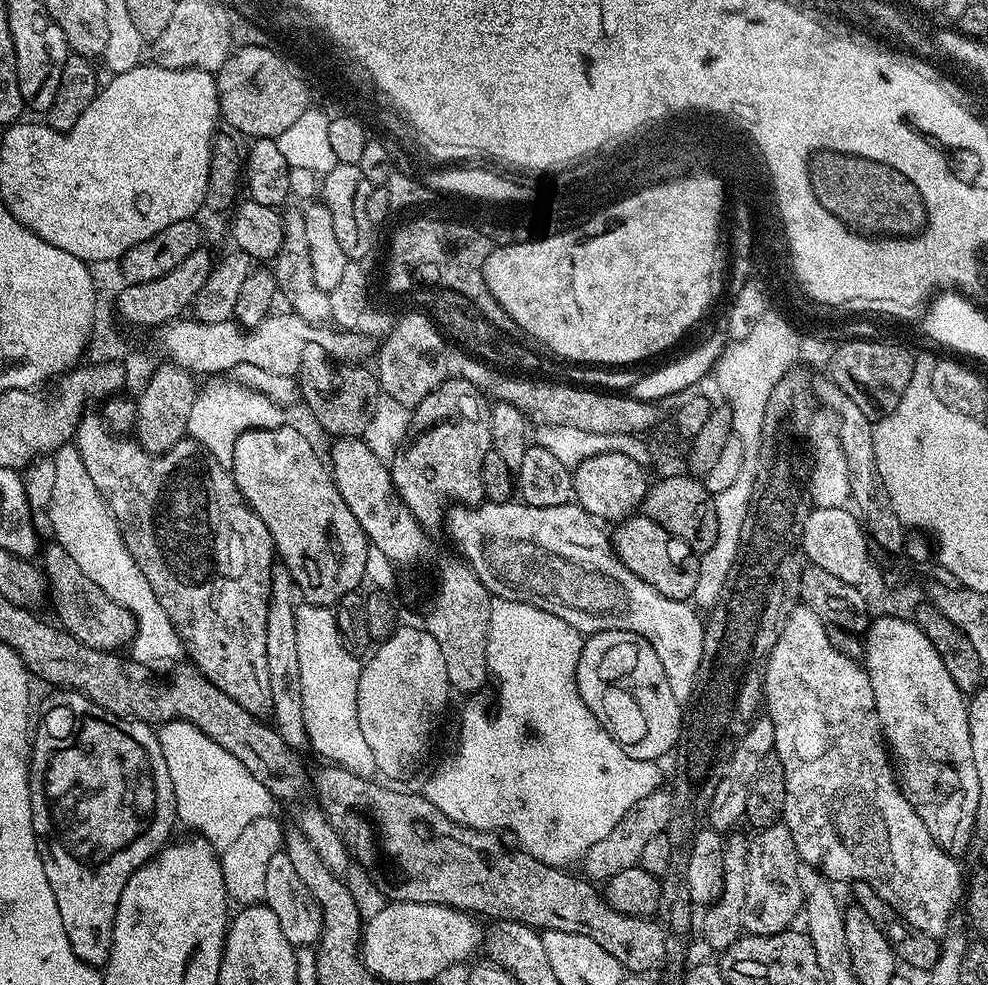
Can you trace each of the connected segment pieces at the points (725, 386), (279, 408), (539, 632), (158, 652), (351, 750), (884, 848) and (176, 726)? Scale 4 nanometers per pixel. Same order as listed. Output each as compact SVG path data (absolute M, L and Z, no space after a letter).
M767 320L757 324L749 340L740 341L736 348L725 347L714 367L716 384L724 395L723 403L732 411L732 435L742 442L744 457L742 471L738 478L722 494L715 496L715 513L718 514L718 536L712 549L700 556L698 586L694 586L692 600L697 605L705 604L708 610L716 607L728 587L728 579L735 567L738 546L742 538L743 516L750 510L750 498L760 469L760 449L762 448L762 422L766 418L766 402L770 394L782 382L782 378L800 362L797 359L796 336L781 320Z
M214 376L209 380L211 381L205 387L203 385L196 395L194 406L190 410L187 432L188 436L199 442L223 468L231 469L234 458L234 445L241 434L249 432L251 429L278 429L285 427L288 422L285 414L287 411L283 405L274 403L268 396L246 387L235 379Z
M493 599L490 606L490 622L488 623L488 641L486 642L486 658L488 659L488 670L491 679L496 680L496 713L491 716L480 704L468 704L464 708L464 713L460 716L460 749L437 770L432 776L432 781L424 788L423 799L428 804L438 806L446 818L464 825L465 828L477 828L483 832L496 832L505 828L508 832L516 835L516 840L521 849L527 852L536 860L541 860L543 864L549 864L555 868L567 869L571 860L579 861L585 852L594 846L594 842L602 842L618 822L624 820L630 809L635 806L646 794L657 791L660 784L660 764L654 760L639 760L630 758L625 748L621 746L612 735L602 727L598 718L582 702L578 694L578 682L576 681L576 671L578 670L578 658L582 654L582 646L585 637L574 626L562 622L554 614L542 610L533 604L518 602L517 600L497 600Z
M67 451L55 453L54 463L54 494L48 503L46 515L52 523L55 543L62 545L83 568L87 576L92 577L95 584L100 584L102 590L114 602L118 602L126 610L132 612L136 621L136 631L130 641L132 656L136 660L172 660L181 655L182 645L176 627L166 618L166 610L148 591L146 574L138 570L138 562L132 560L130 550L123 546L124 539L120 533L118 522L108 508L108 501L98 494L98 486L86 474L86 466L79 454L68 460Z
M301 603L296 609L296 633L300 701L310 748L324 759L321 761L331 762L355 776L371 777L377 769L374 757L362 738L356 701L362 664L355 660L353 649L344 643L336 625L335 611L328 606Z
M797 606L786 618L786 626L782 626L782 634L778 634L778 642L774 642L774 650L770 654L766 666L763 703L766 705L767 719L771 720L774 726L774 754L782 762L782 770L786 770L786 806L782 823L793 835L797 854L805 865L807 863L817 864L832 880L852 880L851 882L869 884L884 899L885 905L889 909L892 907L909 924L907 926L909 929L925 932L928 936L943 937L949 931L948 923L951 922L956 907L957 910L961 907L962 897L966 892L965 877L963 875L960 877L960 868L956 865L959 864L957 857L949 856L936 845L930 830L926 830L922 818L918 818L918 814L910 806L904 792L901 791L884 738L884 731L880 729L878 722L874 686L870 686L867 672L857 661L855 664L846 653L836 649L831 635L833 636L833 633L828 625L822 618L818 618L818 614L814 614L814 610Z
M171 720L169 724L159 725L158 735L162 758L166 758L166 770L170 770L170 782L174 786L177 821L193 828L191 831L212 843L213 848L228 848L250 822L273 815L274 801L266 786L257 782L230 750L222 750L218 742L206 738L202 730L185 720Z

